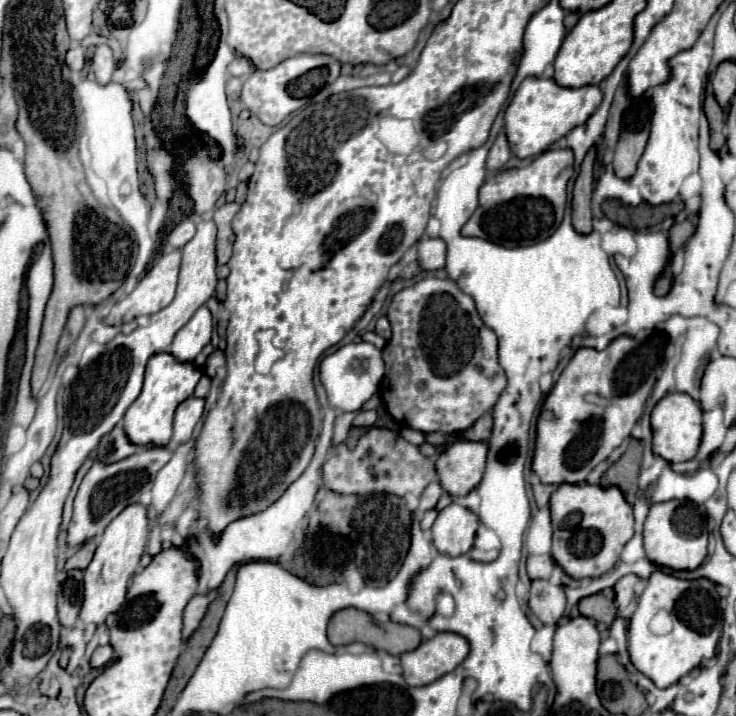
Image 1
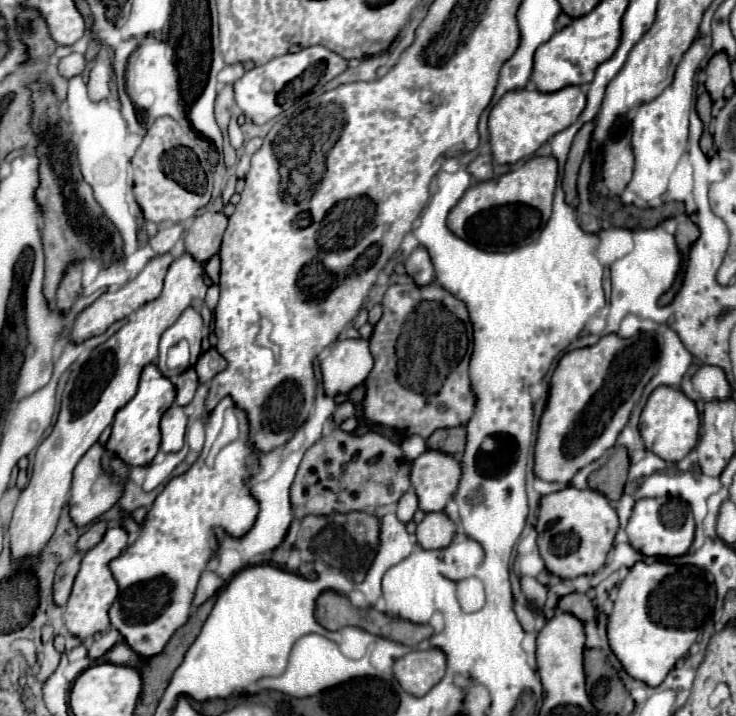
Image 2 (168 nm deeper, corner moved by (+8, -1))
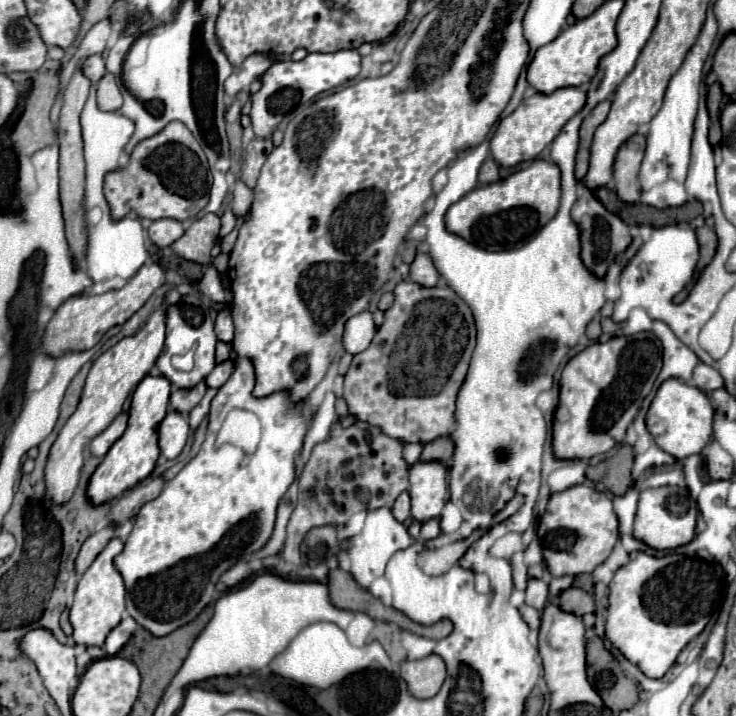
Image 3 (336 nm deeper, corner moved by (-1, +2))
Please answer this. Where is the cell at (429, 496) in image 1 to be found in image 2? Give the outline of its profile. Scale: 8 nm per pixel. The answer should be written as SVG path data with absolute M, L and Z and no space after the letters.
M409 488L409 492L405 492L405 496L401 496L401 500L397 502L397 518L407 524L413 518L415 510L417 510L417 496Z

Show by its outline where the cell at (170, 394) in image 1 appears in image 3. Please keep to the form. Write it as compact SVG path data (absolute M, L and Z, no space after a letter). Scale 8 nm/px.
M146 375L140 381L140 385L136 387L136 391L132 395L128 427L126 427L124 435L110 447L102 465L94 471L94 477L90 479L90 497L94 497L94 501L98 501L98 505L122 495L124 491L138 485L142 479L146 479L152 473L156 459L160 455L158 425L166 415L168 401L170 401L170 381L166 381L166 377Z

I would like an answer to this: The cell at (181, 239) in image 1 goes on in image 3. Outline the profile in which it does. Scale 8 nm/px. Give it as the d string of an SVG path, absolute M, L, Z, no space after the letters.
M158 219L158 221L152 221L152 225L148 227L150 241L162 249L170 247L182 235L184 235L184 227L176 219Z

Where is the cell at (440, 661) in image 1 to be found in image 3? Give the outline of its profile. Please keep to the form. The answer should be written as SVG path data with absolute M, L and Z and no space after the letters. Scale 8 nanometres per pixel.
M434 653L424 659L404 661L400 671L408 683L408 691L418 699L434 697L446 679L446 663Z

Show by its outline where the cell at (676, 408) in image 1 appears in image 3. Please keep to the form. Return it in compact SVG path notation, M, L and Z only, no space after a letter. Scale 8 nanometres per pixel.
M670 379L660 385L646 415L646 427L654 435L656 445L676 459L686 459L702 451L702 447L712 437L712 421L714 421L714 407L708 395L698 387L692 387L678 379Z

